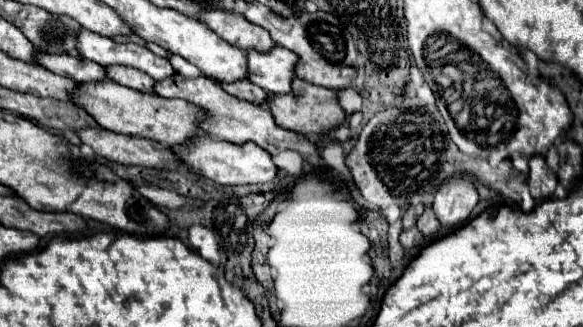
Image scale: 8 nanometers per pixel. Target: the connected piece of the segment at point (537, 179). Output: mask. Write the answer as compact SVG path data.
M532 156L530 158L530 174L528 174L528 188L530 194L534 196L536 204L542 204L544 200L554 198L558 180L556 176L548 170L544 156Z

